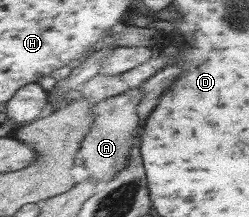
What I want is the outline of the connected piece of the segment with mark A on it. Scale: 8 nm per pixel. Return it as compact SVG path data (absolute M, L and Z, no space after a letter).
M139 86L104 99L94 107L96 123L92 126L92 131L85 136L80 149L85 167L90 173L88 179L91 181L97 181L101 186L105 182L115 179L123 168L129 167L131 161L129 151L131 151L131 147L137 146L139 143L139 138L137 138L139 135L138 105L142 101L143 91Z

